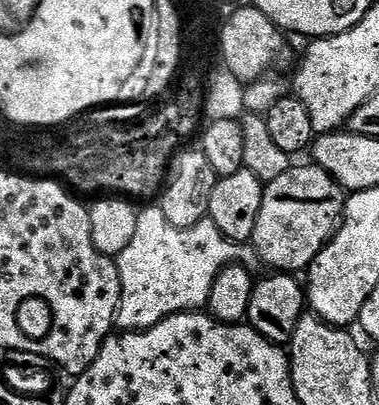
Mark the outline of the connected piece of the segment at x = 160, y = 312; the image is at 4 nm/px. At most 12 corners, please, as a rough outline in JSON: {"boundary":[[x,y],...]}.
{"boundary":[[138,213],[115,258],[116,325],[149,330],[208,307],[223,268],[252,245],[211,221],[175,228]]}

